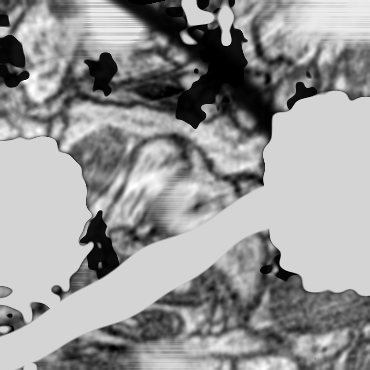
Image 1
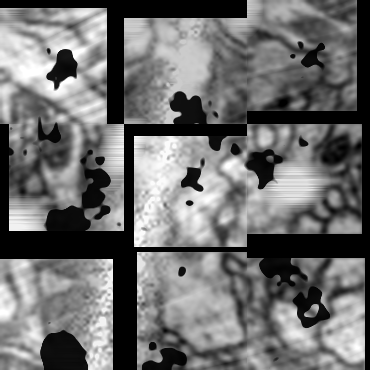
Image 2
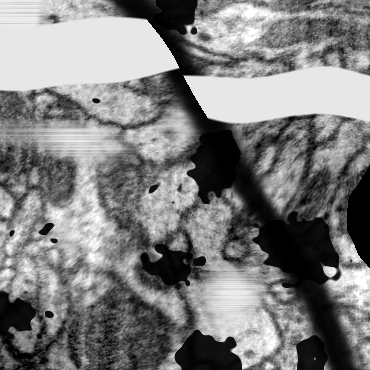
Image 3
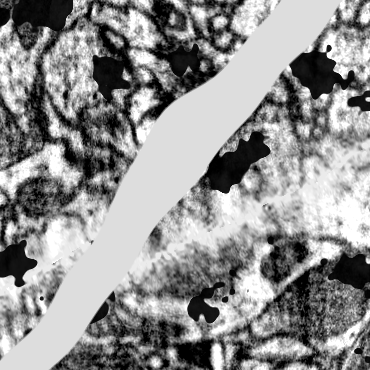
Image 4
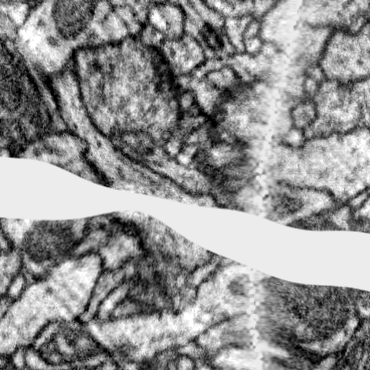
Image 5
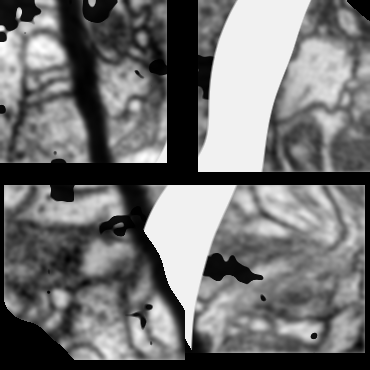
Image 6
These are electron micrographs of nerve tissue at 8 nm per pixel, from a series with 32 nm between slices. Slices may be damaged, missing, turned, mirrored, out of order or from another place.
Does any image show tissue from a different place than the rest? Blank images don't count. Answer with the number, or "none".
none

